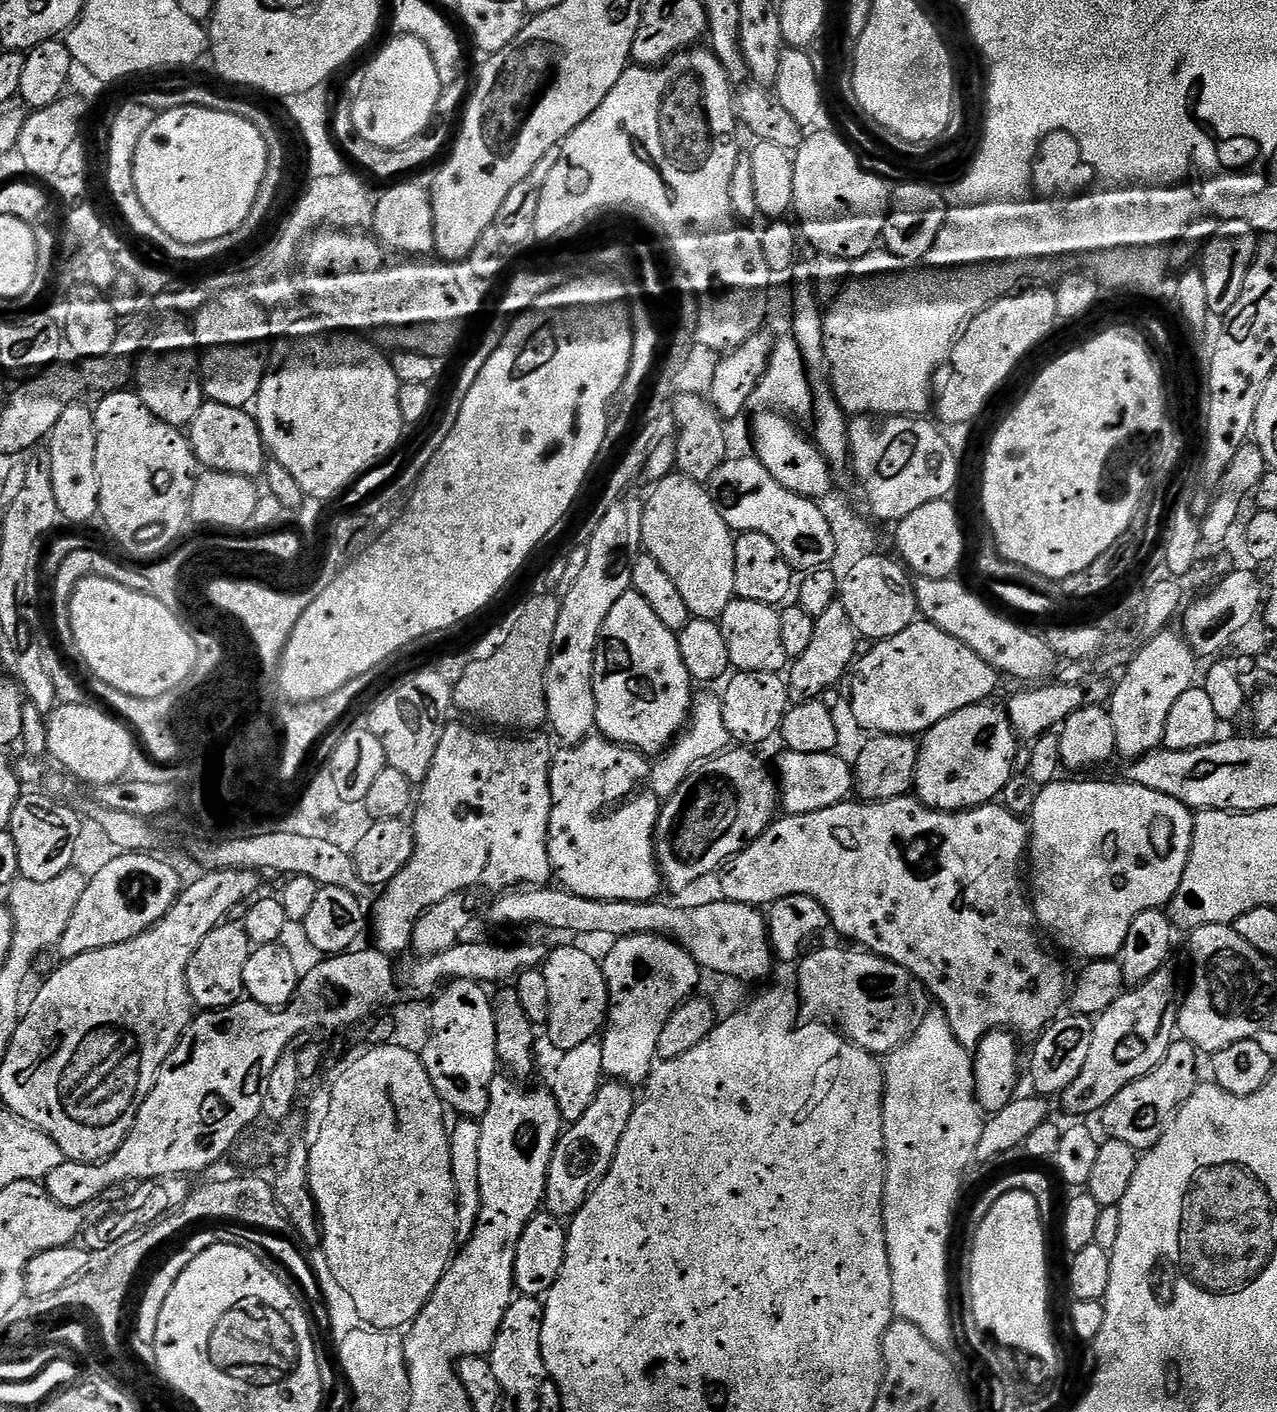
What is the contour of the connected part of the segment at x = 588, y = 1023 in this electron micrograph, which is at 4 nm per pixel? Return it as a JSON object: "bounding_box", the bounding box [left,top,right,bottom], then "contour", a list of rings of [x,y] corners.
{"bounding_box":[542,948,608,1053],"contour":[[[556,948],[547,953],[542,971],[546,986],[550,989],[550,1014],[546,1031],[548,1040],[557,1048],[557,1053],[569,1052],[574,1050],[574,1046],[582,1046],[582,1042],[597,1039],[608,1018],[608,980],[604,977],[601,961],[595,960],[584,948]]]}

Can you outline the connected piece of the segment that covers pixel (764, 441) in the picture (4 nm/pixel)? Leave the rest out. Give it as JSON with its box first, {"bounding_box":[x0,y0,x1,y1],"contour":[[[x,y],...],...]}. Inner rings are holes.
{"bounding_box":[752,410,834,498],"contour":[[[760,410],[752,420],[752,448],[757,460],[782,484],[786,490],[794,490],[800,496],[821,498],[827,495],[834,481],[828,471],[828,463],[820,454],[820,449],[807,435],[803,436],[795,428],[789,417]],[[808,439],[808,440],[807,440]]]}

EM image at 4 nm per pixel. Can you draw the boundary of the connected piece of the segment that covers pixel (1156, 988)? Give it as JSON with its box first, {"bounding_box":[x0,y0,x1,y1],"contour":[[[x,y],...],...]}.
{"bounding_box":[1058,966,1182,1118],"contour":[[[1172,966],[1160,968],[1146,982],[1129,987],[1113,1004],[1099,1016],[1095,1017],[1092,1029],[1094,1038],[1090,1042],[1090,1054],[1086,1057],[1086,1066],[1082,1066],[1082,1074],[1066,1086],[1058,1100],[1064,1103],[1066,1111],[1072,1118],[1088,1118],[1091,1112],[1099,1113],[1130,1082],[1150,1074],[1166,1058],[1172,1041],[1178,1032],[1178,1017],[1180,1015],[1180,1003],[1182,1000],[1182,980],[1176,977]]]}

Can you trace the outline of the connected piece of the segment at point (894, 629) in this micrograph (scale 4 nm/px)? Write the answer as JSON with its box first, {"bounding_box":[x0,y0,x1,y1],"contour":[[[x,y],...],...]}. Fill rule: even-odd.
{"bounding_box":[838,555,918,642],"contour":[[[870,555],[856,563],[850,574],[841,580],[838,597],[857,633],[875,642],[901,634],[918,616],[916,589],[905,565],[882,555]]]}

